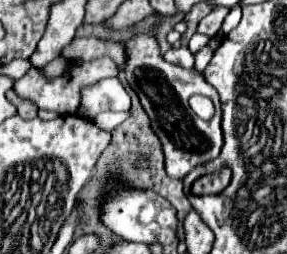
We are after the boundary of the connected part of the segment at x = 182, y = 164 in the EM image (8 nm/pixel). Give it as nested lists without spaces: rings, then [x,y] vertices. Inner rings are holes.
[[[137,38],[137,42],[127,44],[127,66],[123,68],[127,74],[129,86],[137,92],[141,98],[141,106],[147,112],[151,120],[151,128],[161,140],[161,148],[165,154],[165,172],[169,178],[183,180],[191,168],[197,168],[201,164],[207,164],[215,160],[223,146],[223,130],[221,130],[221,104],[219,94],[207,80],[203,80],[203,74],[195,68],[179,68],[175,64],[169,64],[163,60],[157,42],[149,42],[151,38]],[[191,94],[209,96],[215,104],[215,116],[205,122],[193,114],[187,100]]]

